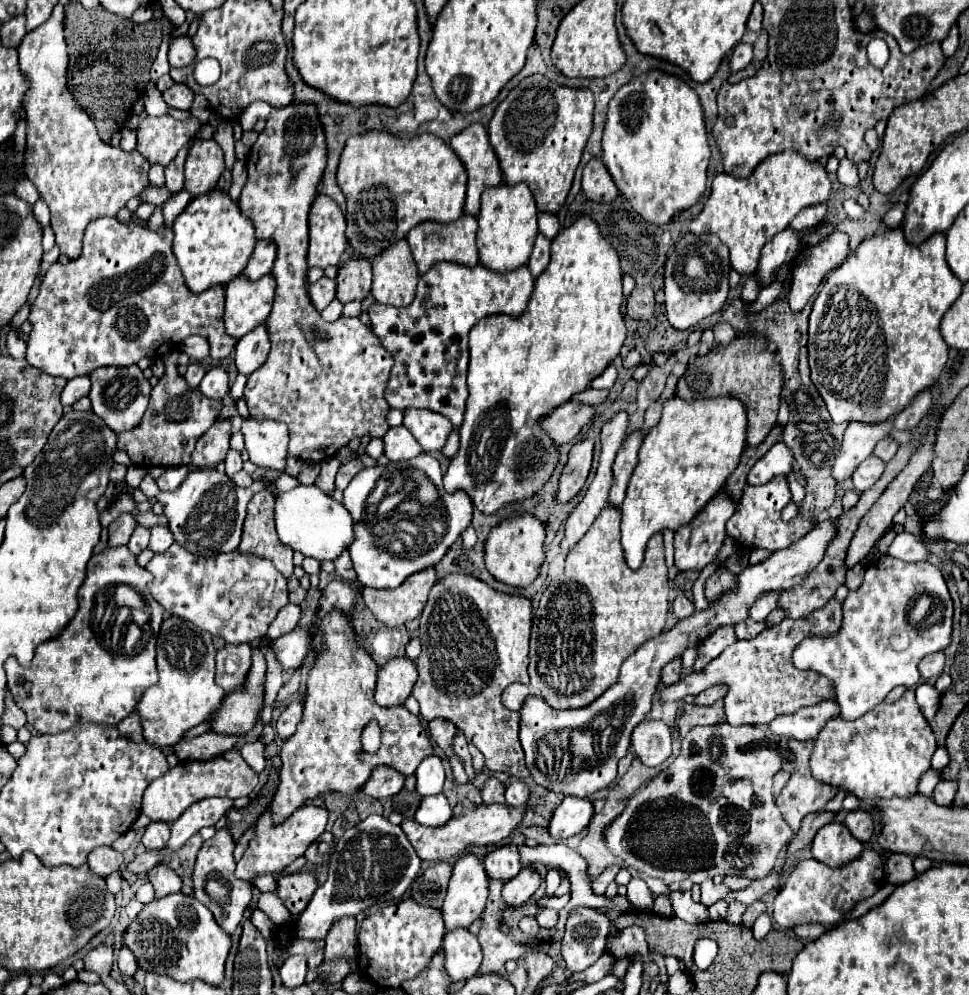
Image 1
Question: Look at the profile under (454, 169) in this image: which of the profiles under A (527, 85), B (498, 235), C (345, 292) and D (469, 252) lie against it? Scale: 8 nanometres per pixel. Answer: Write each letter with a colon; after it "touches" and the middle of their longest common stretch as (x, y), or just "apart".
A: apart
B: apart
C: touches (362, 257)
D: touches (433, 222)

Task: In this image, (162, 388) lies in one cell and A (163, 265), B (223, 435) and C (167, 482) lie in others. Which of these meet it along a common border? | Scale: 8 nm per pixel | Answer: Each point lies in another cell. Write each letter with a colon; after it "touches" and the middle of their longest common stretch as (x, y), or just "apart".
A: touches (169, 350)
B: touches (199, 439)
C: touches (177, 466)

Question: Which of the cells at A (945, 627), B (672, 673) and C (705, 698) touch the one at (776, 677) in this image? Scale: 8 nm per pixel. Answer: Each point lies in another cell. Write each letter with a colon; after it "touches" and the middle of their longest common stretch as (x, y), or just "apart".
A: touches (811, 669)
B: touches (675, 682)
C: touches (712, 686)

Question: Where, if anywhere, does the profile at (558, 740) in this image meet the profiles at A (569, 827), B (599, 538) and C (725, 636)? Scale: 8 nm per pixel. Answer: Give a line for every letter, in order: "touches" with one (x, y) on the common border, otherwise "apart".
A: touches (576, 797)
B: touches (598, 696)
C: touches (712, 632)

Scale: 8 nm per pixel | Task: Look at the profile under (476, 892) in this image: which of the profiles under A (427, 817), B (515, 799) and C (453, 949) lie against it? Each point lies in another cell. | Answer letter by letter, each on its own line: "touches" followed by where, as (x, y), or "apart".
A: apart
B: apart
C: touches (457, 928)

